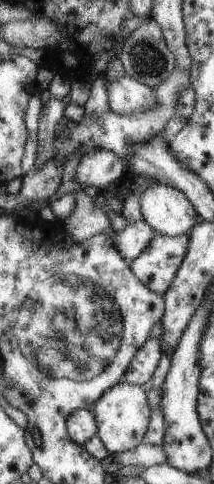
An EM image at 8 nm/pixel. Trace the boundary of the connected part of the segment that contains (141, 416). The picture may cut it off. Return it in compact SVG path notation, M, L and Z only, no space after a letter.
M120 381L106 390L92 406L97 421L97 436L110 454L134 449L144 442L145 433L151 418L147 402L147 387Z

